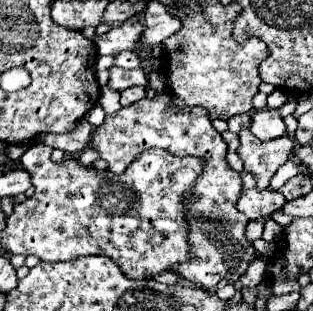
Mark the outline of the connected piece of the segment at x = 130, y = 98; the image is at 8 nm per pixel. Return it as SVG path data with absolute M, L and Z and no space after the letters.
M128 87L124 91L120 91L120 105L126 107L126 105L132 105L140 99L146 97L146 89L144 87Z

